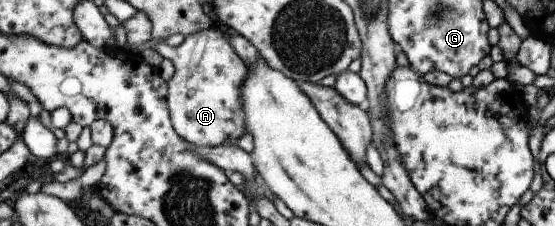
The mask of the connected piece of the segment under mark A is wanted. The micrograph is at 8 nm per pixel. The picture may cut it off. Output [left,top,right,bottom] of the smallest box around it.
[155,23,246,147]

